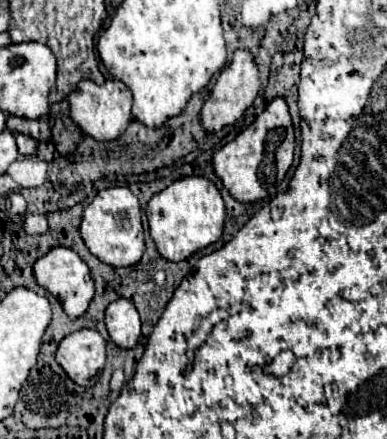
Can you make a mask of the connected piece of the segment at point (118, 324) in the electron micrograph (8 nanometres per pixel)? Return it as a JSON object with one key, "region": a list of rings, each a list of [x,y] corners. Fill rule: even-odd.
{"region":[[[119,297],[111,301],[105,319],[107,319],[105,321],[107,331],[115,345],[123,349],[131,349],[137,345],[137,339],[141,335],[141,321],[135,305],[129,299]]]}

